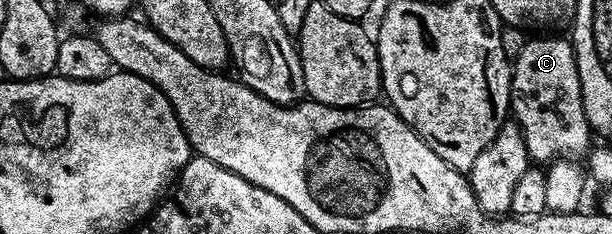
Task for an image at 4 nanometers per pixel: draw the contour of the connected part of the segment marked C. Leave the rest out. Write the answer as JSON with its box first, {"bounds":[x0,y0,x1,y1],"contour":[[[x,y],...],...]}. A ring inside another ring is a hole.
{"bounds":[510,34,590,166],"contour":[[[536,34],[525,39],[522,50],[511,61],[512,65],[512,103],[510,116],[522,130],[522,138],[526,142],[529,161],[540,166],[548,166],[556,160],[580,158],[589,151],[588,132],[590,125],[584,109],[582,98],[582,82],[578,74],[576,49],[572,47],[571,39],[556,34]]]}

